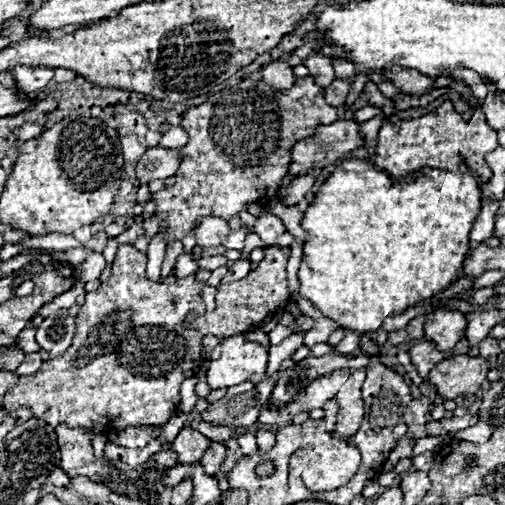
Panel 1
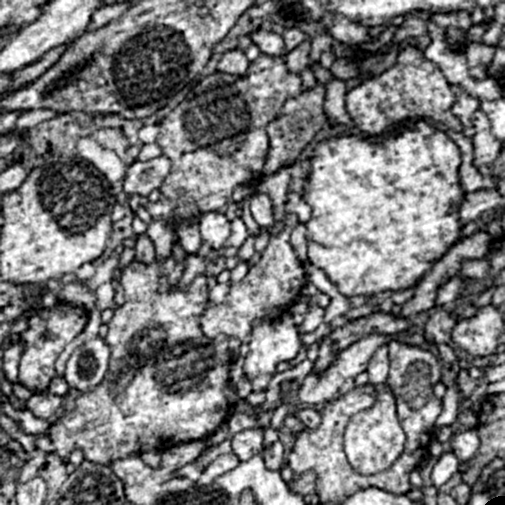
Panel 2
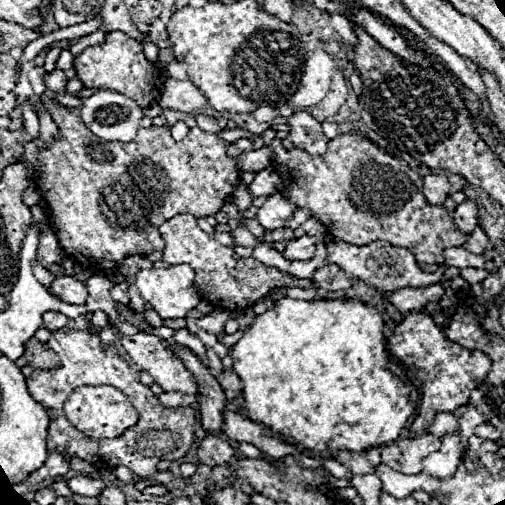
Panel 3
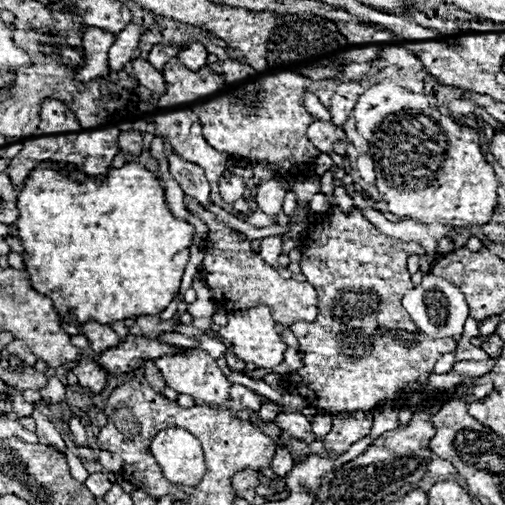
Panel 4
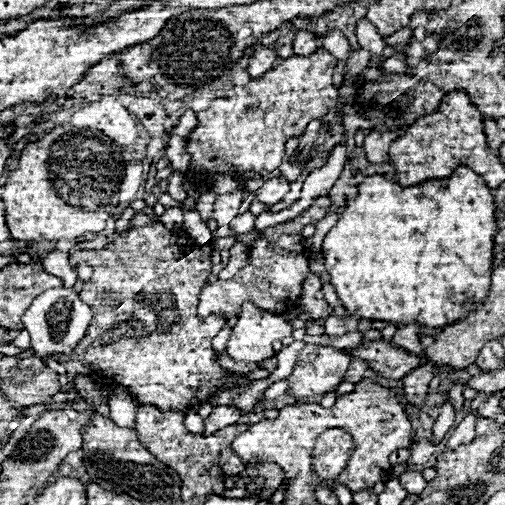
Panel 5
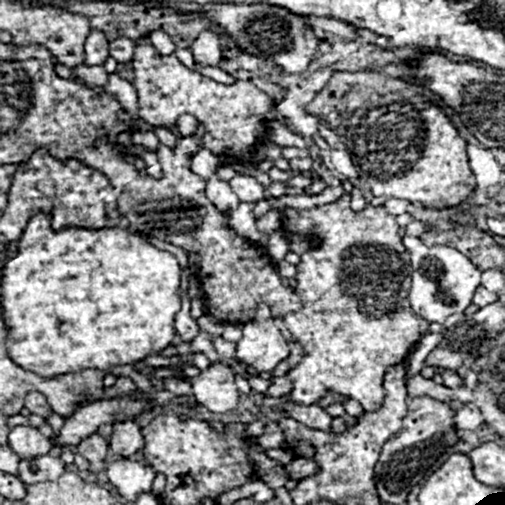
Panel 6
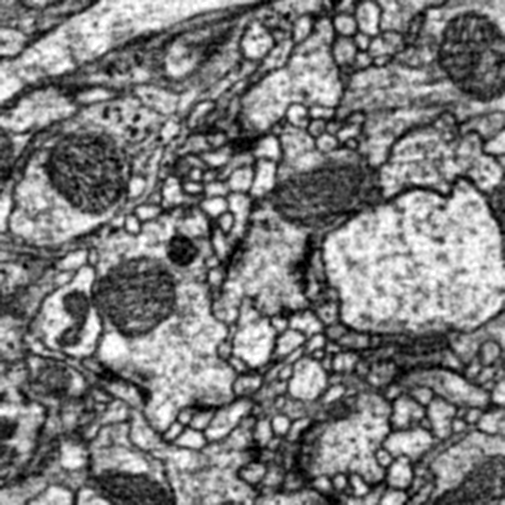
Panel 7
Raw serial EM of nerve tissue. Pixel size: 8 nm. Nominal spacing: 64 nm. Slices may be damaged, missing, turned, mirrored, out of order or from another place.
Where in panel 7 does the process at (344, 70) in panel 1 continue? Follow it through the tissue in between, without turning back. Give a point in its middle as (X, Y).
(345, 25)

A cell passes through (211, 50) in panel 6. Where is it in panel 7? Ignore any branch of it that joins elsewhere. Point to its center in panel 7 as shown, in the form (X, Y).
(257, 42)

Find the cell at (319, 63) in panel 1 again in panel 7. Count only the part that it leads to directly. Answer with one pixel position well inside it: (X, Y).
(302, 28)

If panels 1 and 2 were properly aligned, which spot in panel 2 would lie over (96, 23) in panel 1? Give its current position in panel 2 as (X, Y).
(46, 60)

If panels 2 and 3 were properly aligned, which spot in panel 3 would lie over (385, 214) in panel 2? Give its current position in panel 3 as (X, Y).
(319, 373)

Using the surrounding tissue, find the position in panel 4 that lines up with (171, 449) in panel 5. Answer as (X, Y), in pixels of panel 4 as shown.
(339, 453)

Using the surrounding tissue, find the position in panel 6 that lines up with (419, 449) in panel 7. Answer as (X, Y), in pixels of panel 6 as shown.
(123, 483)

